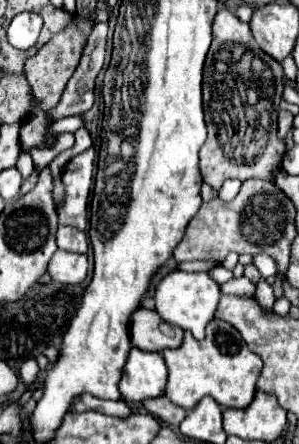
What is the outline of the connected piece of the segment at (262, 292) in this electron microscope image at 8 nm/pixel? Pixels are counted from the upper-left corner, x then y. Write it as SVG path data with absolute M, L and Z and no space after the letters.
M260 280L260 284L256 286L256 294L254 294L256 302L262 306L262 310L266 314L272 314L272 306L274 306L274 294L272 294L272 286L266 284L266 280Z

